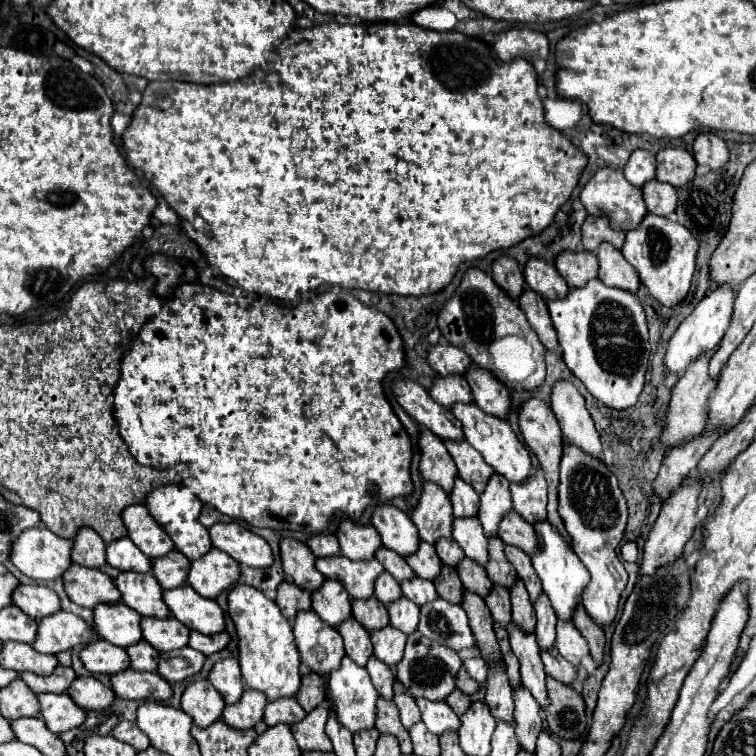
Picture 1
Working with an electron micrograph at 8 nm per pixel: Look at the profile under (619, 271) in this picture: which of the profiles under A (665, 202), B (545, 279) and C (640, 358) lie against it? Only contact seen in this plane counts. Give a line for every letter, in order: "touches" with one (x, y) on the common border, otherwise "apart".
A: apart
B: apart
C: touches (614, 286)

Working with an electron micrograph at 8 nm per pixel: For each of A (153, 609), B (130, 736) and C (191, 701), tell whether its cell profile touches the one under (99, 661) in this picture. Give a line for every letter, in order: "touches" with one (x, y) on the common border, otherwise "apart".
A: apart
B: apart
C: apart

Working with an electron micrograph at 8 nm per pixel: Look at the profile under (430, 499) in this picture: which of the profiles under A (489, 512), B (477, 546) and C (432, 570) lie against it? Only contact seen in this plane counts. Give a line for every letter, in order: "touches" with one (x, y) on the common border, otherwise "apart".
A: apart
B: touches (451, 526)
C: touches (426, 541)

